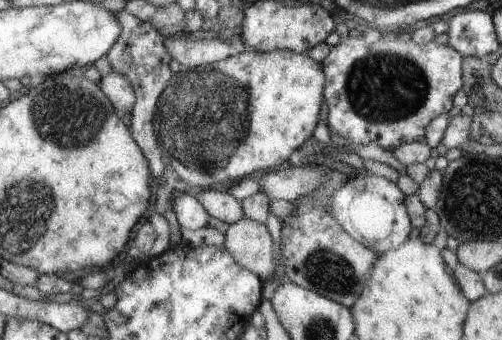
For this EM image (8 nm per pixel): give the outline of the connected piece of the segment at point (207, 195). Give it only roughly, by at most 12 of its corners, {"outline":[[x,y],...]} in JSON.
{"outline":[[224,187],[195,197],[211,216],[234,224],[244,216],[242,200]]}

